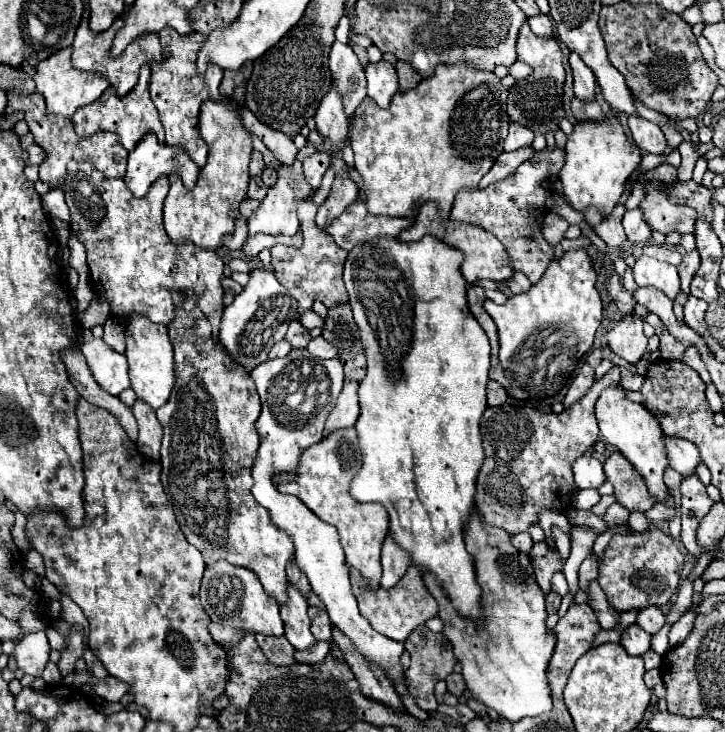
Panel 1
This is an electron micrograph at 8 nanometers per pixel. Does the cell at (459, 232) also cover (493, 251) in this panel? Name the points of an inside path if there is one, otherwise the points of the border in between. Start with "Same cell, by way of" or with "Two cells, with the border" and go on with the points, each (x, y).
Same cell, by way of (474, 246)

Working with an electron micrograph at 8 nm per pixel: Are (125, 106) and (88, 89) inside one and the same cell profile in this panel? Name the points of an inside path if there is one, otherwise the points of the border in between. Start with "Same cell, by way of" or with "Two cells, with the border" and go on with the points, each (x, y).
Two cells, with the border (72, 118), (79, 107), (84, 107), (98, 101), (99, 97), (102, 97), (103, 93), (110, 86)

